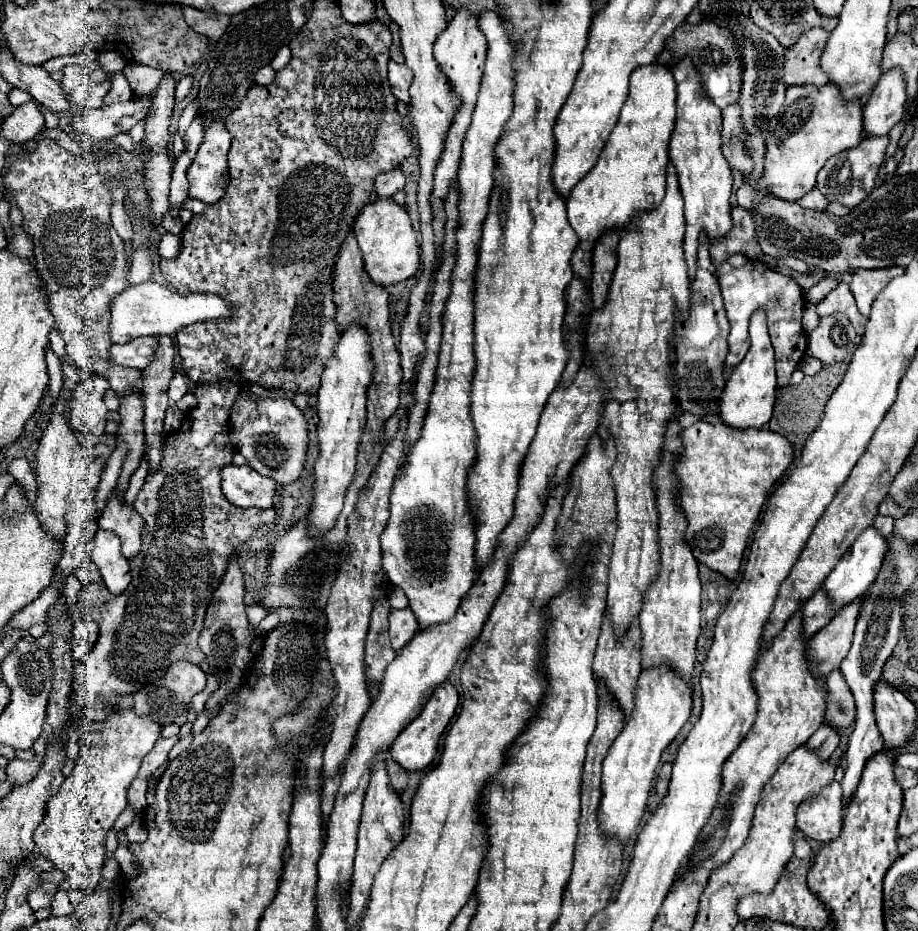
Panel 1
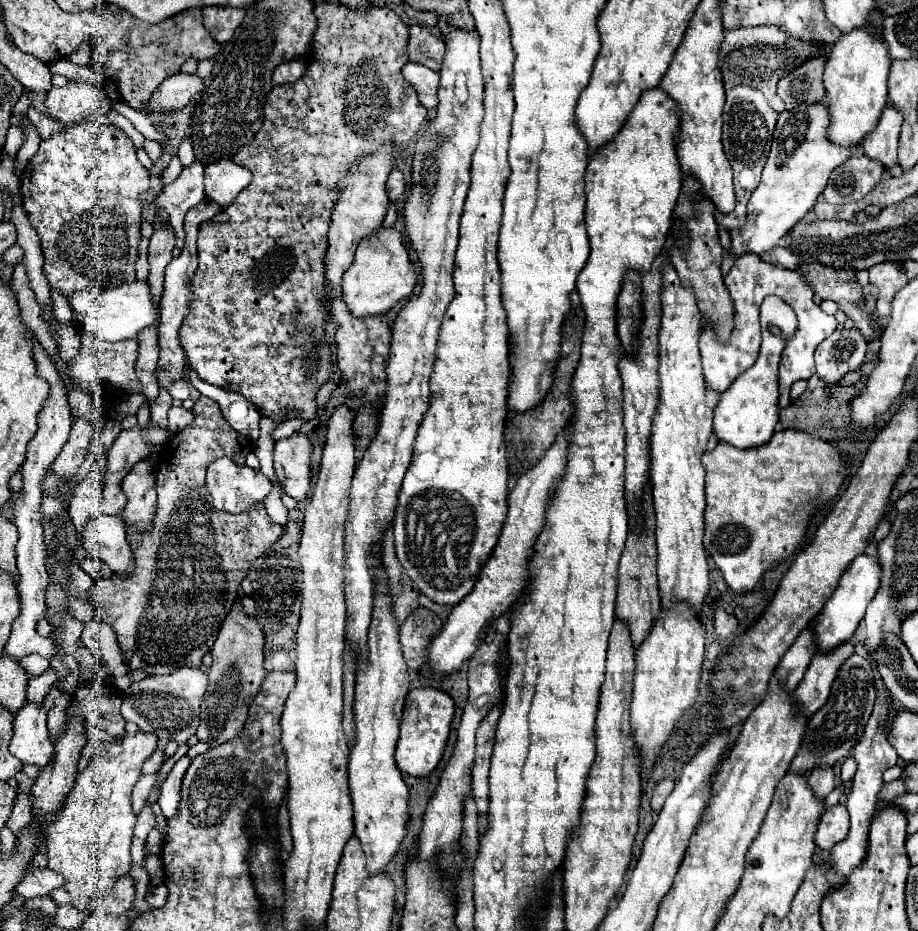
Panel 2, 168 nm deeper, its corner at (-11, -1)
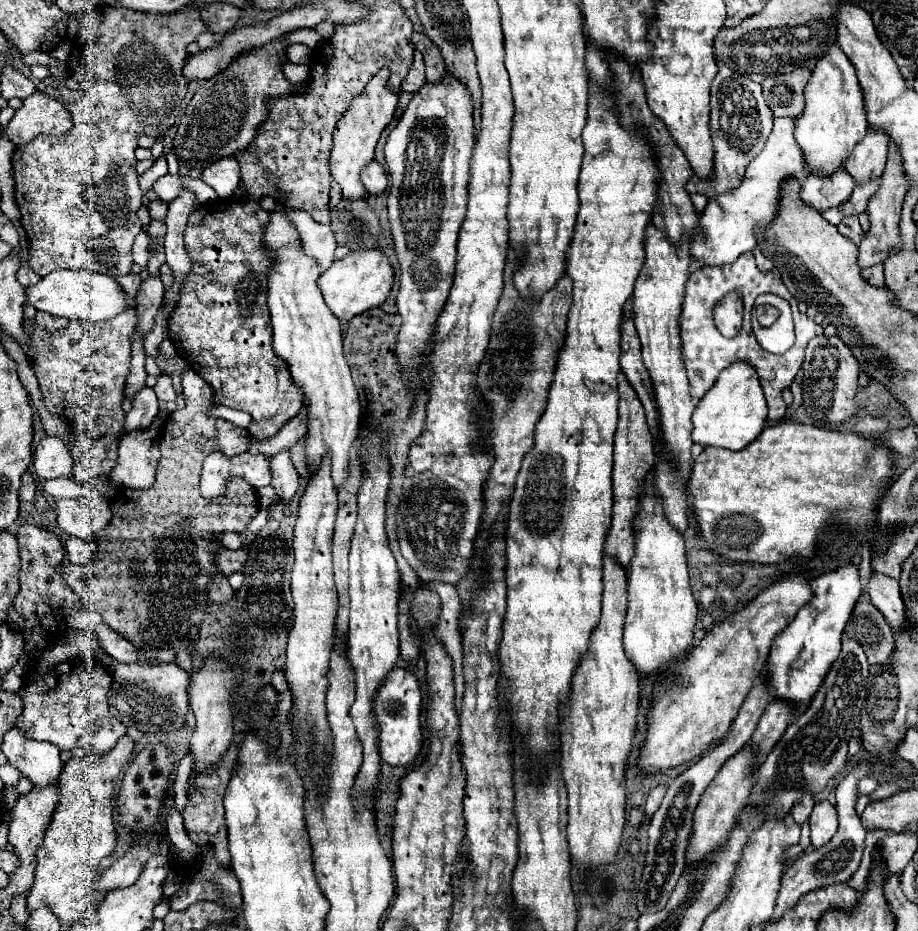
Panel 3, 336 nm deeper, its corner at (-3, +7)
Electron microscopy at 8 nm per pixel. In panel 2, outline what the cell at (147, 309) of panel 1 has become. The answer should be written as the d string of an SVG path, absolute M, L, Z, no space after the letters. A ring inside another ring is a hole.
M135 280L117 288L91 288L85 292L77 292L77 296L71 298L69 306L73 308L75 320L83 326L83 330L105 338L107 342L137 338L141 330L155 326L159 320L159 304L153 300L147 280Z

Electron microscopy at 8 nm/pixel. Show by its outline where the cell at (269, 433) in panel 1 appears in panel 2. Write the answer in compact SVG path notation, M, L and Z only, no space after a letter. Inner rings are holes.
M295 432L275 444L275 474L281 488L295 500L307 498L311 488L311 440Z

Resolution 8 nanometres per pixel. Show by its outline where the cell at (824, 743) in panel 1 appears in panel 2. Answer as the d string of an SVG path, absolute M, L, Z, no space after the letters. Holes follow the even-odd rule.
M817 766L809 772L809 784L821 792L821 796L827 796L835 788L835 768L833 766Z

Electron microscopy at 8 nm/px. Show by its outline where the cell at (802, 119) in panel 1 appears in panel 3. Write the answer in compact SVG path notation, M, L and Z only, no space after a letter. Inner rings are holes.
M775 118L773 130L765 142L765 148L751 160L743 182L739 188L723 192L719 196L709 198L701 218L699 218L699 232L695 242L691 244L691 258L703 262L705 266L723 266L737 260L741 254L755 248L755 228L757 224L769 224L773 216L777 216L777 202L779 202L779 188L787 176L797 176L805 172L801 148L797 148L793 140L793 118Z

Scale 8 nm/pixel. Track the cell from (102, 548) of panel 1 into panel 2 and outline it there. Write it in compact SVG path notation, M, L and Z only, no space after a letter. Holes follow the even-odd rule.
M95 516L87 520L83 530L83 546L93 558L101 558L109 568L121 576L131 578L135 572L135 558L127 542L125 526L119 516Z

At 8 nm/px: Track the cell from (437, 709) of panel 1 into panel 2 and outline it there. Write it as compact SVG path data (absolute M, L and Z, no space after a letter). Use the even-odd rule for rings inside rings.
M437 688L409 690L403 720L401 720L397 752L395 752L395 760L401 772L411 774L411 776L429 776L437 768L443 756L447 738L449 738L453 716L455 716L455 700L447 692L437 690Z

